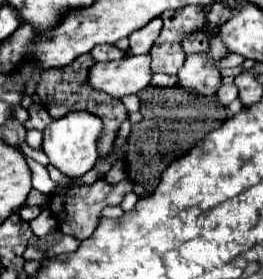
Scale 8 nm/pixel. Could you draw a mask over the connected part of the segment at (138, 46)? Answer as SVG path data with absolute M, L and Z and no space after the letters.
M154 18L144 28L132 32L128 36L130 38L130 52L132 54L146 54L152 48L154 40L158 38L160 30L162 30L162 18Z

